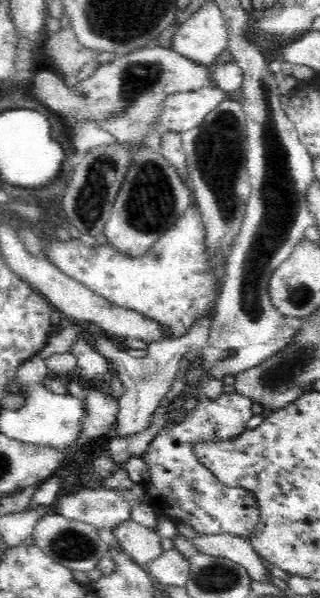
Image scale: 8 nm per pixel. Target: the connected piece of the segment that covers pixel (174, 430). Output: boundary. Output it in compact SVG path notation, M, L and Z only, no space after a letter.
M227 389L220 397L210 399L202 394L197 397L198 403L187 412L182 408L177 409L177 416L165 423L165 426L154 436L150 442L143 460L149 467L150 479L143 485L146 496L149 497L149 506L158 516L165 515L175 525L188 525L196 529L196 532L208 535L232 533L243 539L250 539L250 535L260 522L260 509L257 497L252 491L244 488L225 486L216 476L206 471L200 460L194 455L194 445L204 441L229 440L239 436L246 430L246 423L252 419L252 399L238 394L233 389Z

